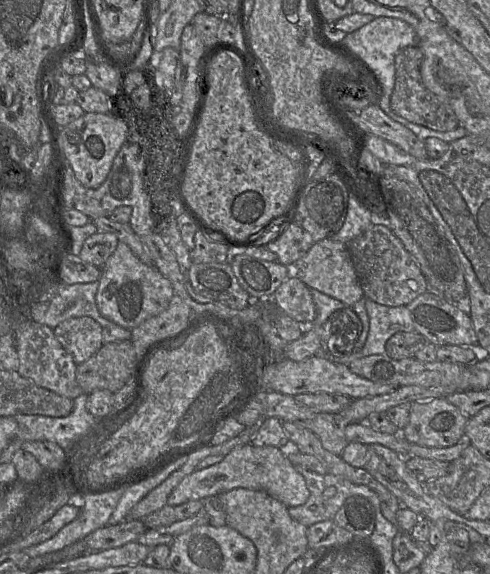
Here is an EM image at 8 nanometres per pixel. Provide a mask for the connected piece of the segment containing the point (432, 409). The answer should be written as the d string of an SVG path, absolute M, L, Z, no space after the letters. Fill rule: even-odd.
M446 398L415 401L401 435L410 444L449 447L466 435L468 420L469 417Z

